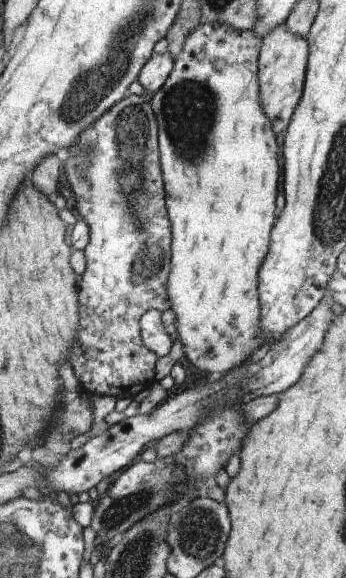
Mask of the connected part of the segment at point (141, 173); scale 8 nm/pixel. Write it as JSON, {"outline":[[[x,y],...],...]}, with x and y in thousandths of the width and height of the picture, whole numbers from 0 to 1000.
{"outline":[[[419,163],[379,164],[298,199],[275,220],[246,227],[223,251],[205,254],[205,268],[185,284],[185,301],[220,343],[214,369],[260,394],[260,420],[243,433],[249,469],[228,488],[231,569],[199,628],[249,680],[321,685],[335,692],[408,687],[454,661],[460,619],[410,590],[408,555],[434,536],[497,535],[483,505],[500,462],[494,386],[483,382],[457,202]]]}

